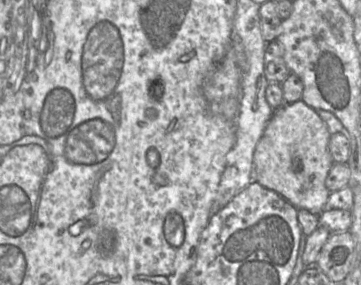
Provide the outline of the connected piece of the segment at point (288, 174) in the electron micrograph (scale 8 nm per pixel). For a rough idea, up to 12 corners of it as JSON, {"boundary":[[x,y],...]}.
{"boundary":[[301,99],[274,110],[254,178],[297,209],[328,207],[330,132]]}

